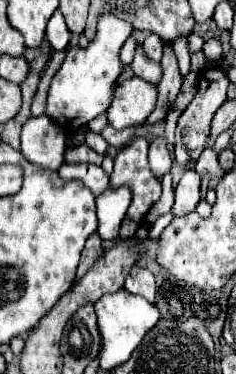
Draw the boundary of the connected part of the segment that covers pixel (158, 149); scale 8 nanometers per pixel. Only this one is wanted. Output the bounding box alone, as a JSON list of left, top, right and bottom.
[148,138,172,178]

